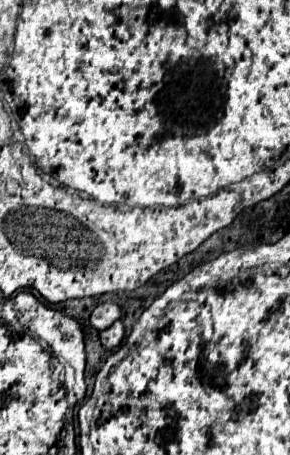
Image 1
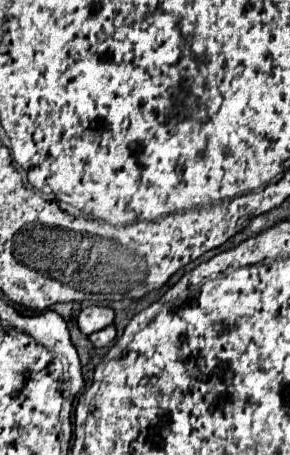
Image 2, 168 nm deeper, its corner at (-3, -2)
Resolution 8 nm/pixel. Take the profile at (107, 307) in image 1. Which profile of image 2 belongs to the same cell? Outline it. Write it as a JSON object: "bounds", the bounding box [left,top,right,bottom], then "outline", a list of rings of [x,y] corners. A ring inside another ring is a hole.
{"bounds":[78,304,114,336],"outline":[[[106,304],[88,306],[78,316],[78,328],[86,336],[96,332],[96,330],[102,330],[102,328],[110,326],[112,322],[114,322],[114,310],[110,306],[106,306]]]}

